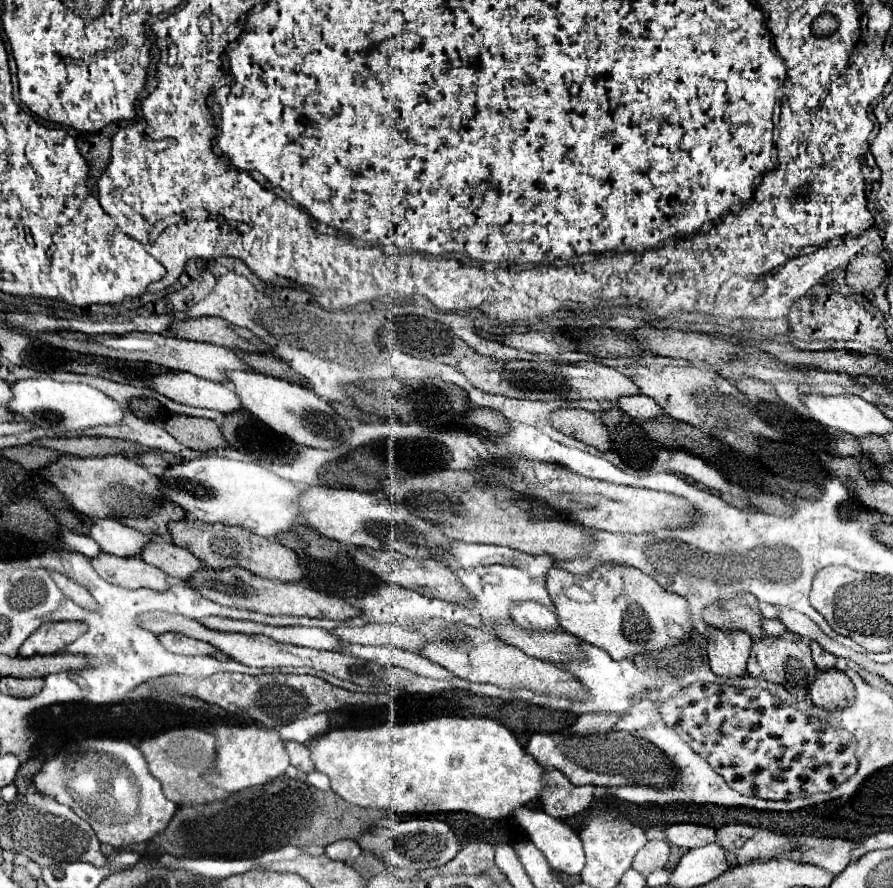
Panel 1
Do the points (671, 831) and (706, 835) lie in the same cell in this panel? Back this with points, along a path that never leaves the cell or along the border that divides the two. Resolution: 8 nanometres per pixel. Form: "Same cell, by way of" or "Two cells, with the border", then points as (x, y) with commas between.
Same cell, by way of (688, 839)

